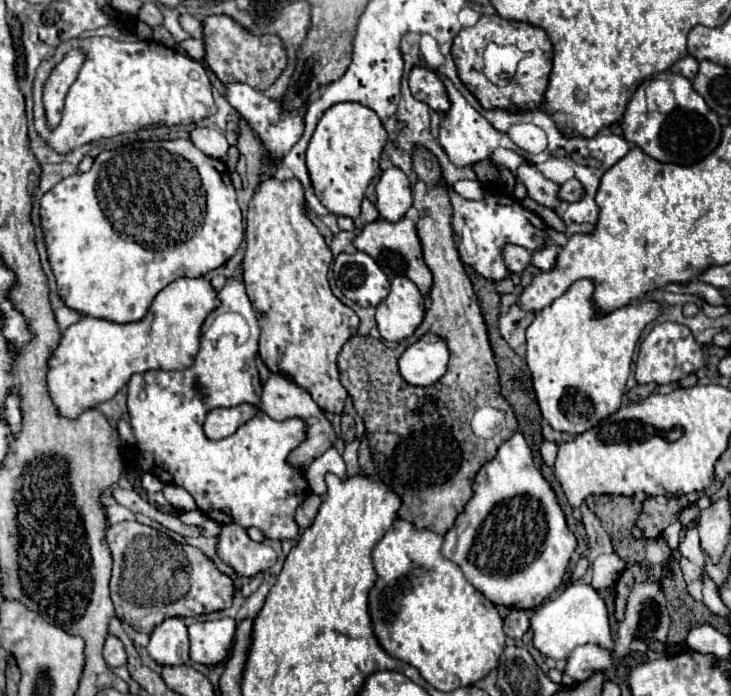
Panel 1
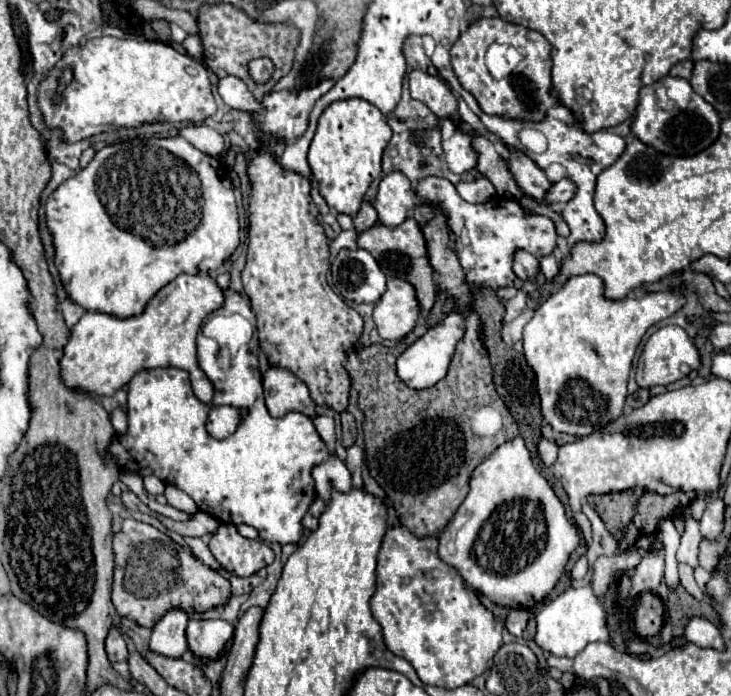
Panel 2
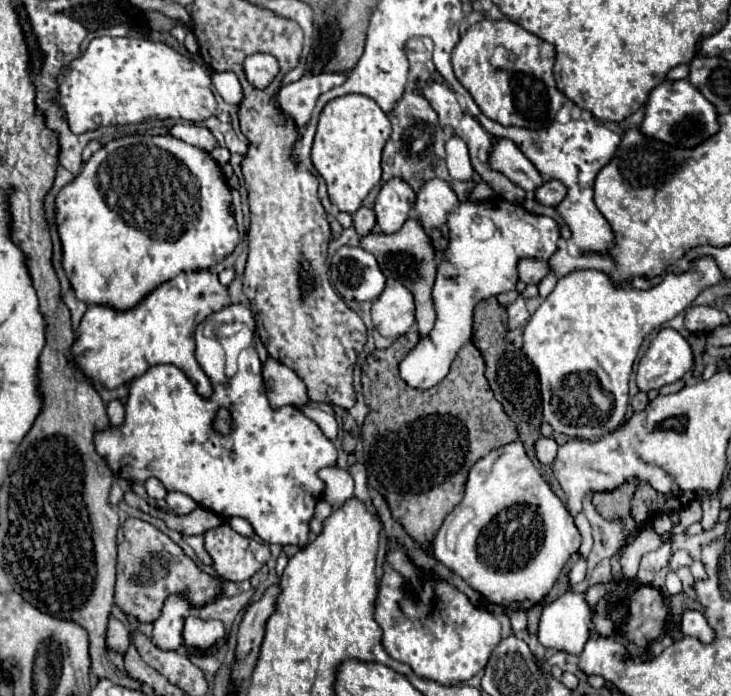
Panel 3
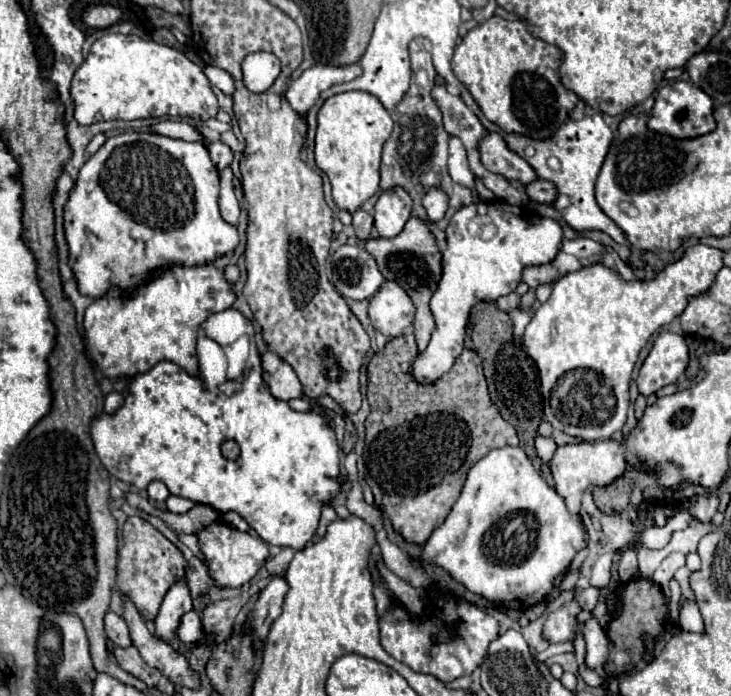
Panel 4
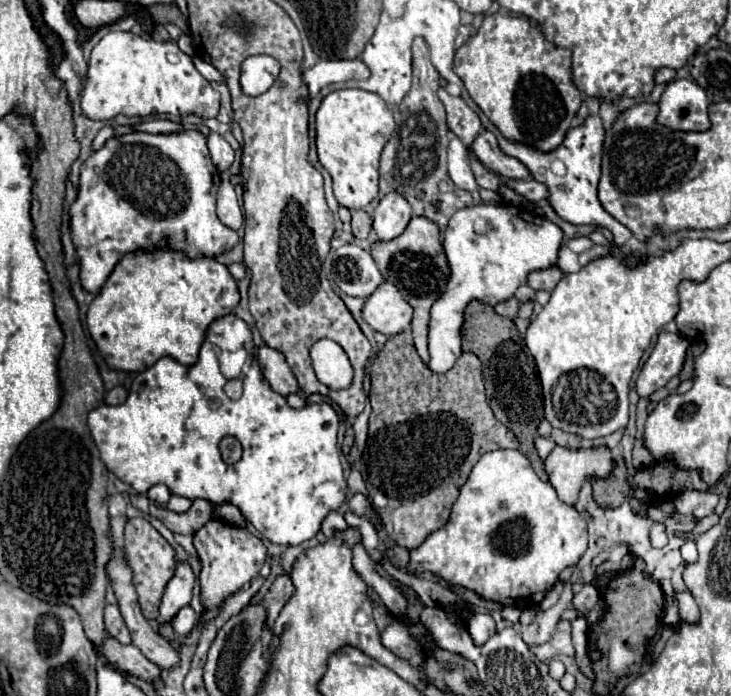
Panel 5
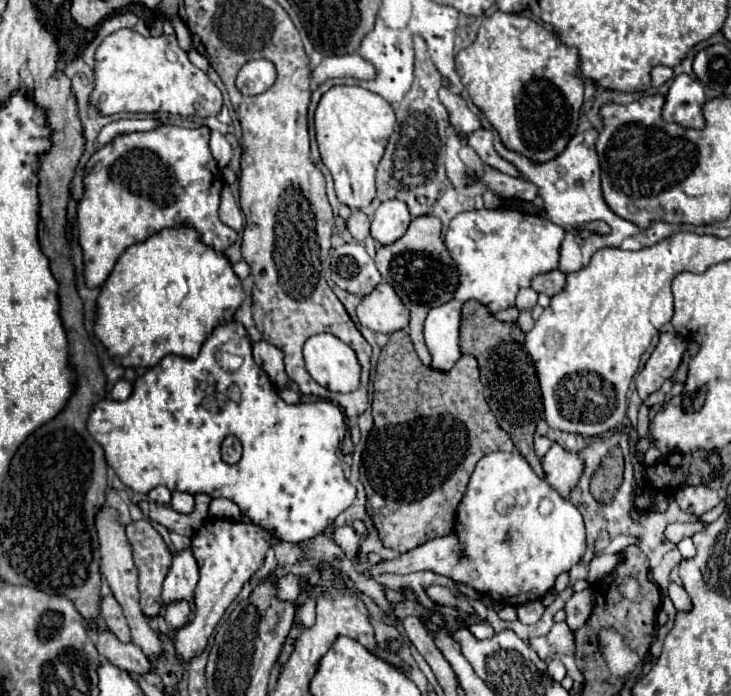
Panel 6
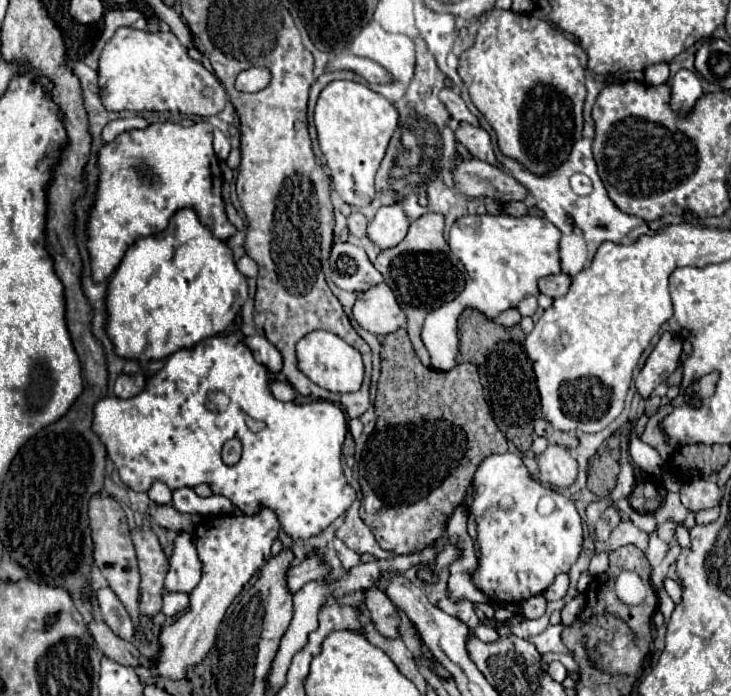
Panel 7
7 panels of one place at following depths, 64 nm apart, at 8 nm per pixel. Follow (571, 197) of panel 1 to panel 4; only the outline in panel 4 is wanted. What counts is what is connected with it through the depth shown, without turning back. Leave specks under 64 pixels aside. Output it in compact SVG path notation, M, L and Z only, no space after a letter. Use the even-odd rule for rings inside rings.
M534 180L532 184L526 184L524 192L528 194L530 200L540 204L552 204L556 198L556 186L546 180Z

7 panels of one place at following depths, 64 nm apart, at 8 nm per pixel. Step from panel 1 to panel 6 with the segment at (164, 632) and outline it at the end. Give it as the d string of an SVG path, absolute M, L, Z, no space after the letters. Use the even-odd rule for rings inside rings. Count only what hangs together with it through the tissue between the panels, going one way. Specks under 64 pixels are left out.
M184 548L172 558L170 572L164 580L162 602L168 604L174 600L192 600L198 578L198 564L192 556L192 548Z

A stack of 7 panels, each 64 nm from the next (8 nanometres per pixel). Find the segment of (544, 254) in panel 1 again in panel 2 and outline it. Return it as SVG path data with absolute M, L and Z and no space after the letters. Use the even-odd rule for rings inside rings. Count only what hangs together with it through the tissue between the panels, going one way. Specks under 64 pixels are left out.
M544 256L544 258L540 260L540 264L542 264L542 274L544 274L546 282L552 282L552 280L558 276L558 272L560 272L560 268L556 266L554 256Z

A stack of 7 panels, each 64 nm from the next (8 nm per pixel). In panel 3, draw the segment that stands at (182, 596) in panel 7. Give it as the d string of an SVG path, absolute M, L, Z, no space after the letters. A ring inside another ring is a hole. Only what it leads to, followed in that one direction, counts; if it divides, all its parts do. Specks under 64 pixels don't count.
M188 616L186 624L184 624L184 630L182 630L182 636L184 636L184 644L186 646L206 650L214 642L224 638L226 630L224 630L222 622L218 622L218 620L204 622L198 616Z

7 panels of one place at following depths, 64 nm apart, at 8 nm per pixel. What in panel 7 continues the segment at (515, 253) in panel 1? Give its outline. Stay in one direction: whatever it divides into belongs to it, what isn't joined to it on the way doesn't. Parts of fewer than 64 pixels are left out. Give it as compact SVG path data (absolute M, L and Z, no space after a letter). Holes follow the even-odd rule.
M556 274L556 276L548 276L548 278L542 278L538 282L538 288L542 294L550 296L550 298L560 298L568 292L570 288L570 276L566 274Z

